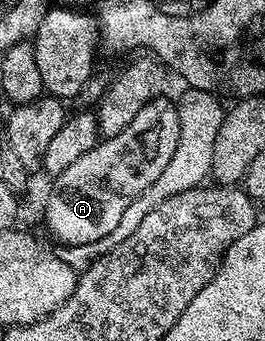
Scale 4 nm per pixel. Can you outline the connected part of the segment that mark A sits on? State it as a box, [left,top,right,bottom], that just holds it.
[47,96,181,247]

